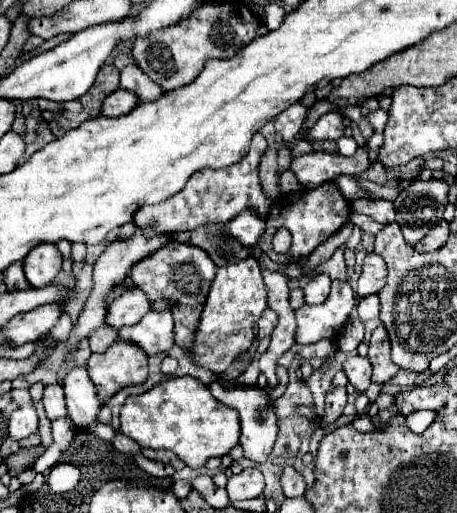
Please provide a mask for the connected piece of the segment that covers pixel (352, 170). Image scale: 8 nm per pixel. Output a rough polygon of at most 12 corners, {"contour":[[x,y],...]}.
{"contour":[[368,149],[352,157],[308,153],[290,169],[302,187],[360,175],[370,167]]}

